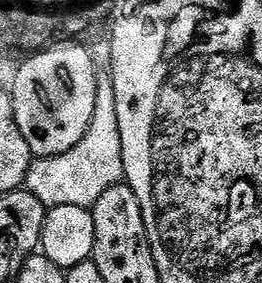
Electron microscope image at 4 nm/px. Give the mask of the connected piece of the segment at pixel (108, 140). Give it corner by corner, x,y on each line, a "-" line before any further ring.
96,74
96,87
97,99
93,109
93,119
89,121
89,129
85,129
85,137
81,137
81,141
77,141
77,145
73,145
69,153
61,153
44,159
36,158
29,169
29,177
25,184
26,190
31,191
33,197
37,197
37,201
41,201
49,209
57,205
81,205
90,209
94,207
97,197
105,193
105,189
124,182
121,129
117,129
117,105
113,97
113,81
110,74

